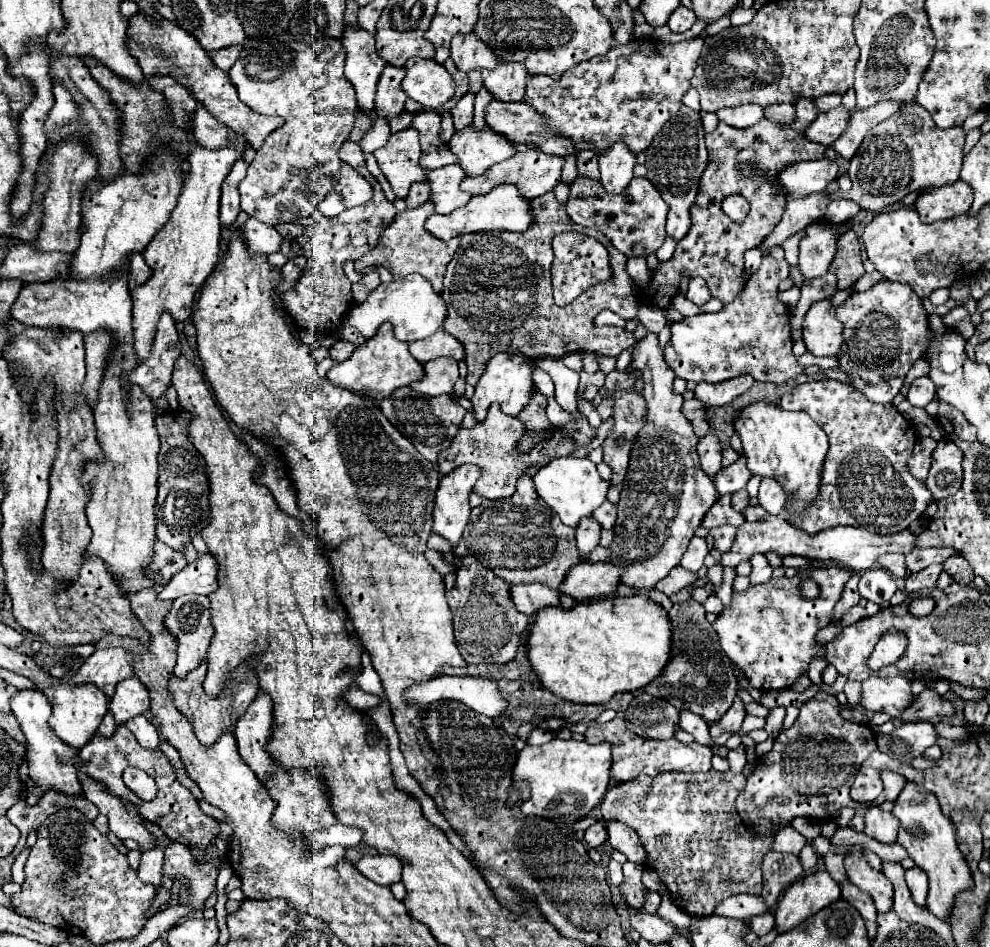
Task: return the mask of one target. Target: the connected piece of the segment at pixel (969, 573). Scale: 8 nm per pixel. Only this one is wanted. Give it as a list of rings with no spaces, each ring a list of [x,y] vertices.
[[[950,557],[948,561],[942,563],[944,571],[954,579],[958,581],[960,585],[972,585],[974,581],[974,571],[970,569],[970,563],[964,559],[964,557]]]

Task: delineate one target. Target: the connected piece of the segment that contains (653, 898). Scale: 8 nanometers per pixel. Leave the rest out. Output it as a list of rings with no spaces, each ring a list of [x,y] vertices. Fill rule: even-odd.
[[[650,891],[646,903],[641,908],[642,912],[655,914],[660,906],[660,894],[656,891]]]

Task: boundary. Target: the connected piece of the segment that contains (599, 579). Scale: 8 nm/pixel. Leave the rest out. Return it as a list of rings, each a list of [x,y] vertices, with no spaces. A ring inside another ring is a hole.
[[[580,563],[566,573],[560,593],[572,597],[574,601],[606,597],[616,591],[620,575],[622,569],[610,563]]]

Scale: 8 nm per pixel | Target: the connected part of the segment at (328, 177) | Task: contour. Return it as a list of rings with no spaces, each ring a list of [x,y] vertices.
[[[282,33],[276,39],[244,41],[242,57],[228,71],[228,77],[234,83],[238,97],[260,115],[276,115],[284,119],[284,125],[274,133],[270,133],[266,143],[256,151],[256,157],[248,167],[248,175],[240,183],[242,211],[248,213],[250,217],[256,217],[258,221],[268,225],[292,223],[296,219],[310,217],[330,191],[338,191],[344,197],[346,207],[356,207],[370,201],[372,193],[370,183],[366,183],[366,179],[362,179],[354,169],[350,169],[338,157],[338,151],[342,143],[348,139],[358,113],[354,87],[344,77],[344,59],[346,59],[344,45],[340,41],[330,41],[330,39],[306,45],[298,43],[290,33]]]

